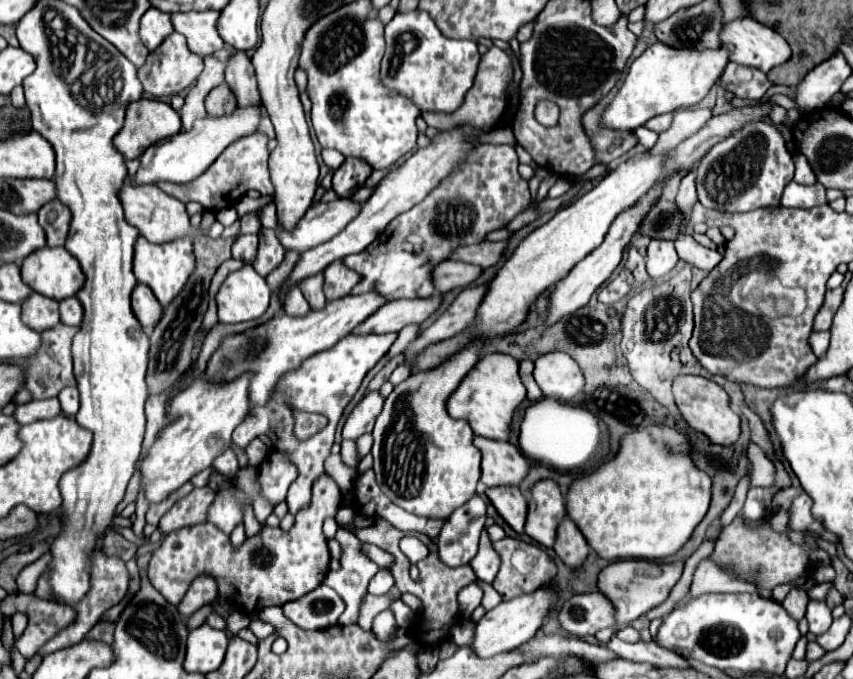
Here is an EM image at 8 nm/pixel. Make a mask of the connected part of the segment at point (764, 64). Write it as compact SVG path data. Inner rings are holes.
M741 18L723 26L723 44L731 44L731 62L769 72L791 58L791 46L773 28L753 18Z

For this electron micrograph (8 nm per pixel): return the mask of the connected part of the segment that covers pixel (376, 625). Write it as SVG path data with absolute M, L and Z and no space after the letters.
M385 610L385 612L381 614L381 620L375 620L375 622L373 622L373 632L375 632L381 640L389 640L389 638L395 634L395 628L397 628L397 624L395 624L395 618L393 618L393 614L391 614L389 610Z

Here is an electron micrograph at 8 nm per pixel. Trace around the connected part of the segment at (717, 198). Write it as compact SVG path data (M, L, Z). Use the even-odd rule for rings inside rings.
M747 124L727 140L713 146L697 168L697 194L705 208L725 212L749 212L755 208L781 206L781 194L793 180L793 160L779 130L773 124Z

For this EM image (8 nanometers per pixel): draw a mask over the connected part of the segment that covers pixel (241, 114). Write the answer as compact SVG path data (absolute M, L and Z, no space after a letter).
M259 104L247 106L245 110L241 110L237 106L233 110L233 114L221 116L221 118L207 116L201 122L195 122L191 130L179 132L171 138L165 138L163 142L149 146L145 150L145 154L141 156L141 168L133 176L133 182L135 184L147 184L147 182L155 184L159 180L191 182L193 178L203 174L231 142L235 142L237 138L245 138L245 136L253 134L259 128L259 120L261 120L261 106Z

